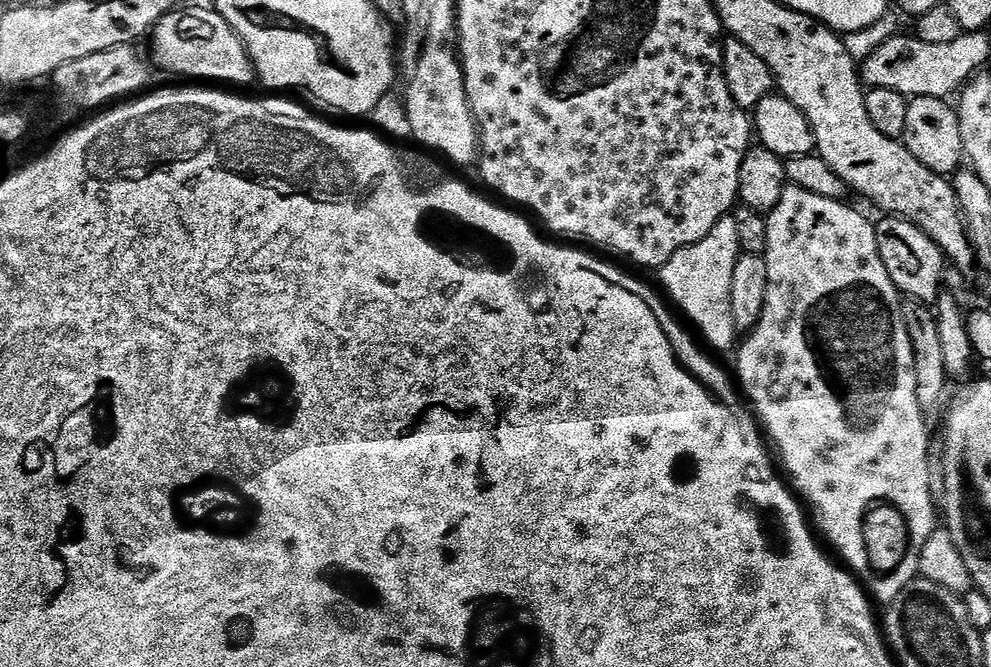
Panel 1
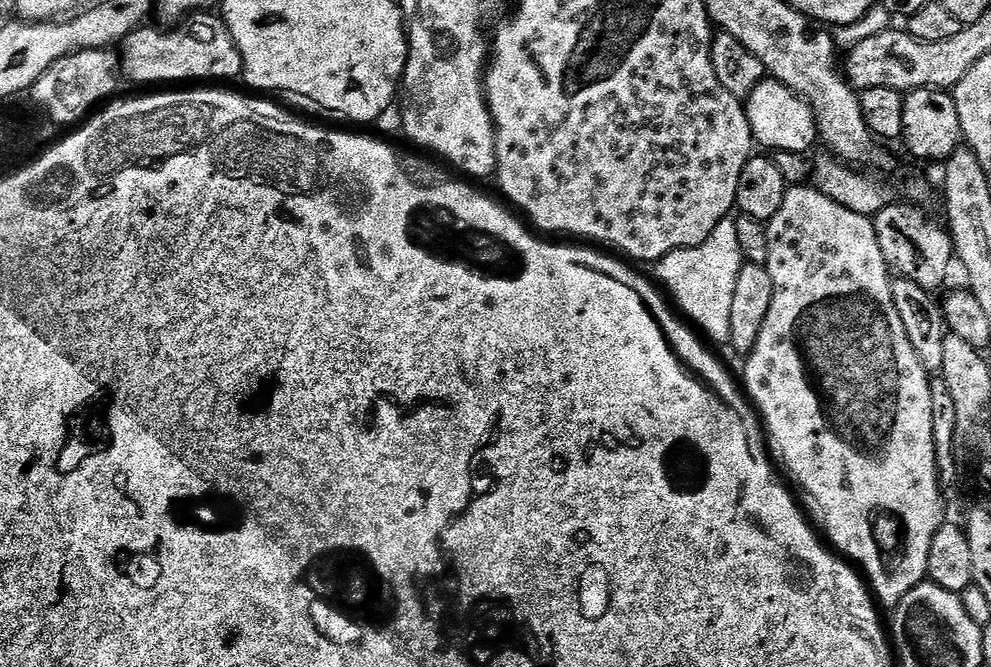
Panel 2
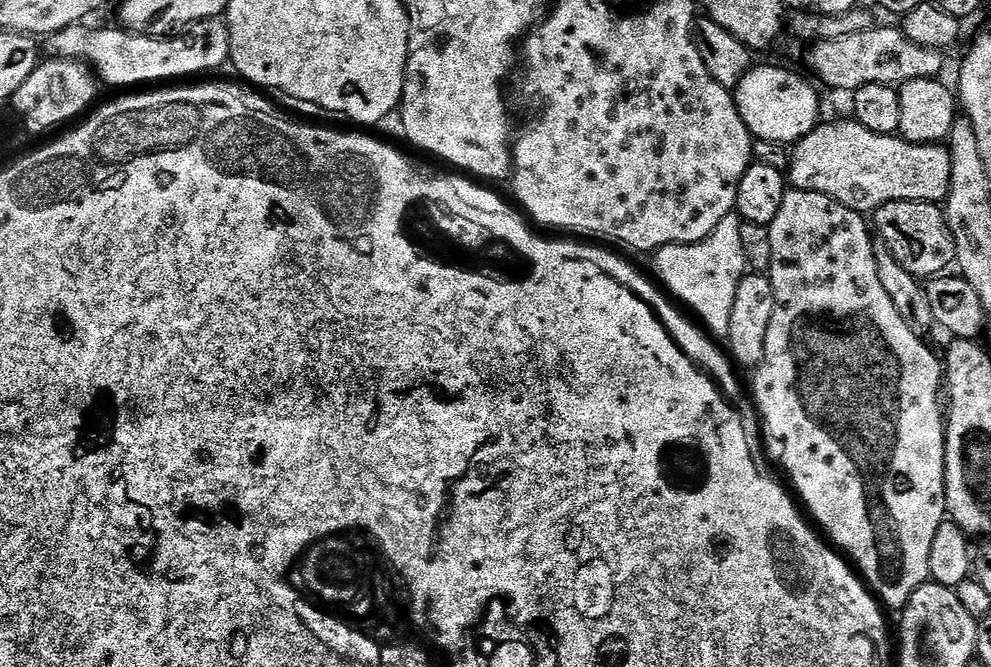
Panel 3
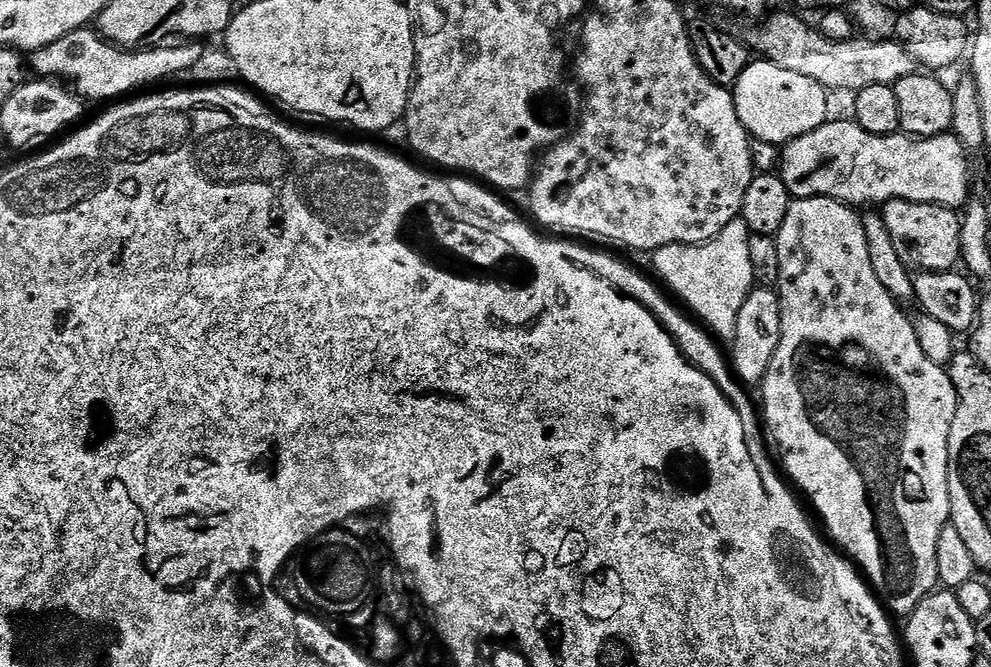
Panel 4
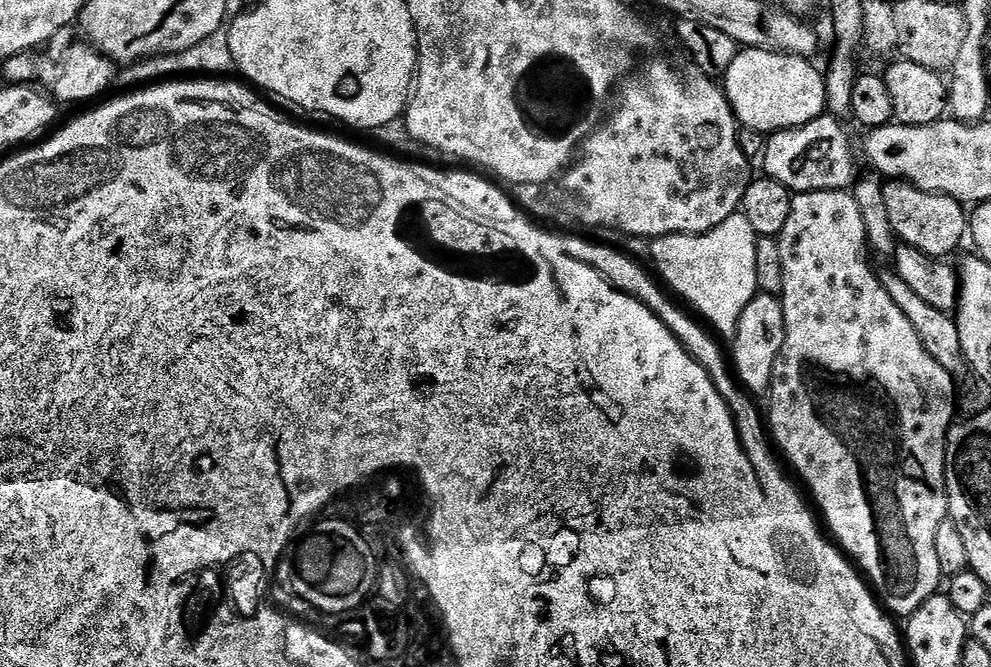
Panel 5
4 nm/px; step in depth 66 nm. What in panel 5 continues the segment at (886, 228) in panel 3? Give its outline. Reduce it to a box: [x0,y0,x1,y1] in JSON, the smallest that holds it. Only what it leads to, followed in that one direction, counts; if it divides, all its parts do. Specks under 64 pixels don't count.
[884,178,970,258]

